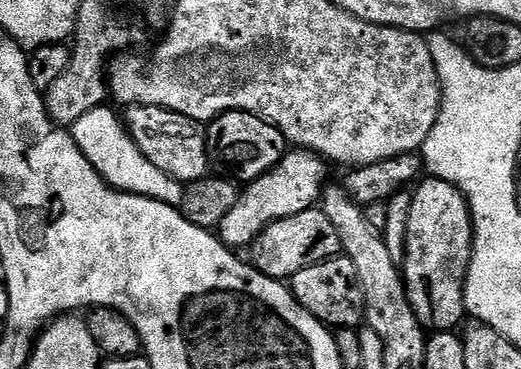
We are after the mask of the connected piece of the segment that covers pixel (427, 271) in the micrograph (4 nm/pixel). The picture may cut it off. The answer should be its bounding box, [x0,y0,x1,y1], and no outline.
[403,177,473,332]

